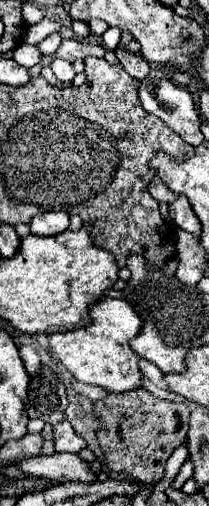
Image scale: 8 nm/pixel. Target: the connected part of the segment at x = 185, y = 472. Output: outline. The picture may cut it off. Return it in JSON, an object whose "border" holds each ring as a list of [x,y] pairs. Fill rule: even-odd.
{"border":[[[185,460],[185,464],[181,466],[179,474],[175,476],[175,482],[173,482],[173,488],[181,488],[189,478],[193,476],[193,462],[191,460]]]}

